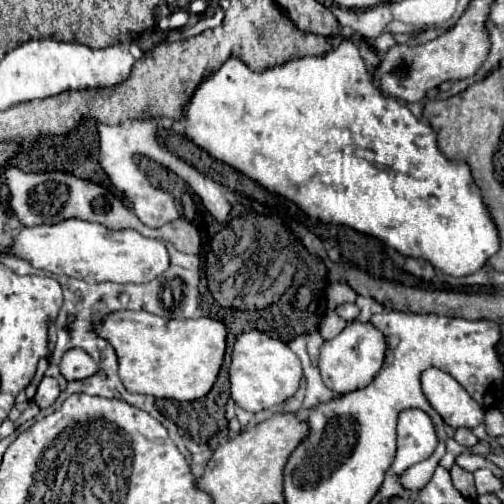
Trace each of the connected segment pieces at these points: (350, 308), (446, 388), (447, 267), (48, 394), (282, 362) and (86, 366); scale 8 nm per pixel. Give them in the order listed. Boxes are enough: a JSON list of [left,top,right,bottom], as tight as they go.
[[334,304,360,322],[422,368,484,428],[180,40,500,278],[34,378,58,408],[230,330,302,412],[60,348,98,380]]

